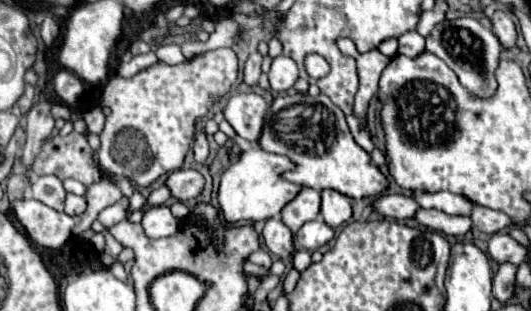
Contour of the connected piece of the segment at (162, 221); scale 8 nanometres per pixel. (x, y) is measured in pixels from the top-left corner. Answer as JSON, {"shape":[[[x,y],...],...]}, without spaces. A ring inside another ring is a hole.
{"shape":[[[155,206],[155,208],[147,210],[141,224],[143,224],[145,234],[149,238],[171,236],[171,234],[175,234],[179,230],[177,218],[171,214],[171,210],[167,206]]]}

